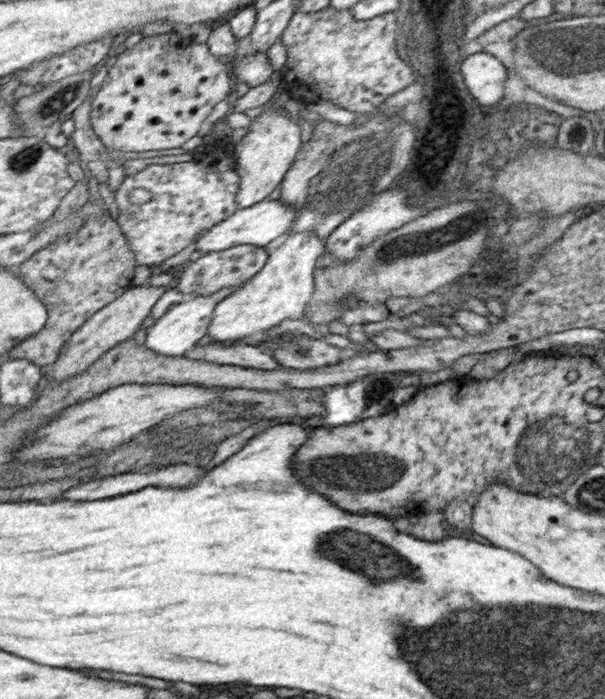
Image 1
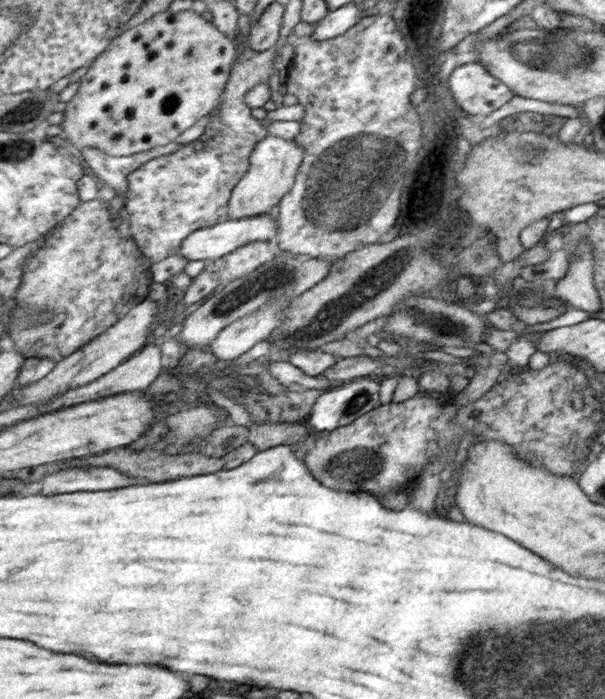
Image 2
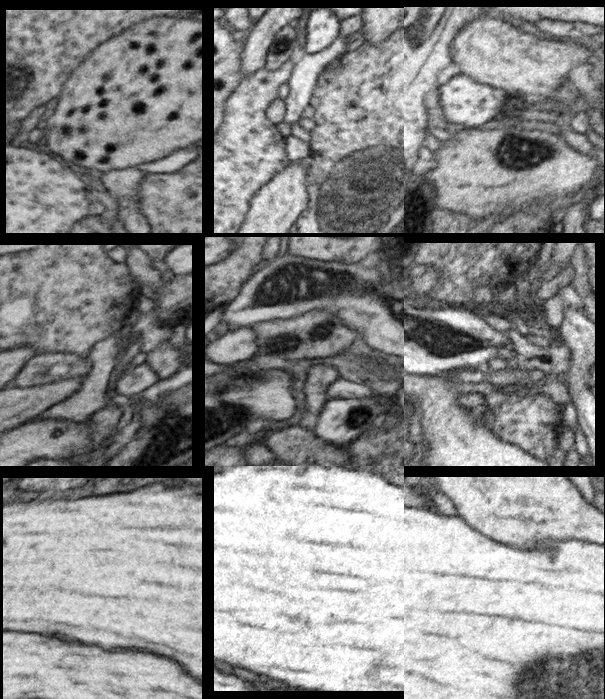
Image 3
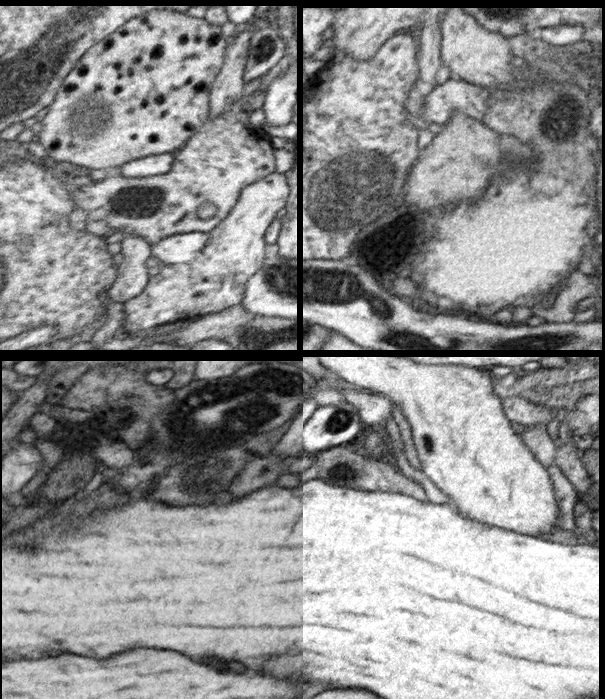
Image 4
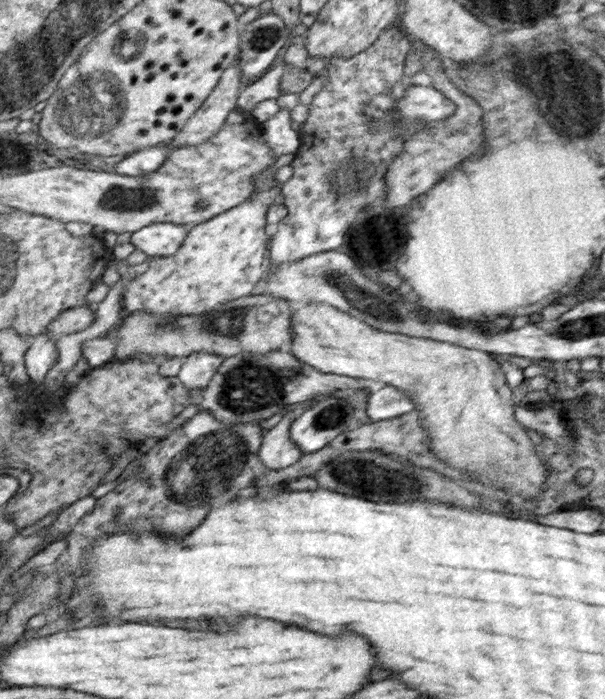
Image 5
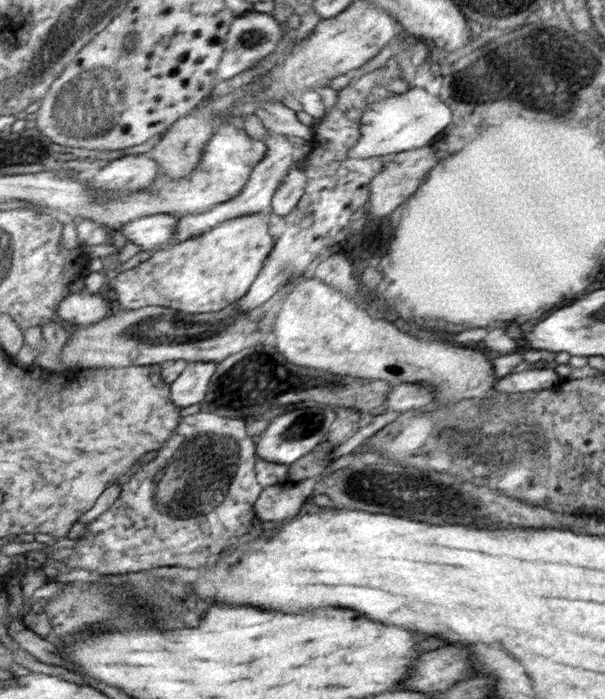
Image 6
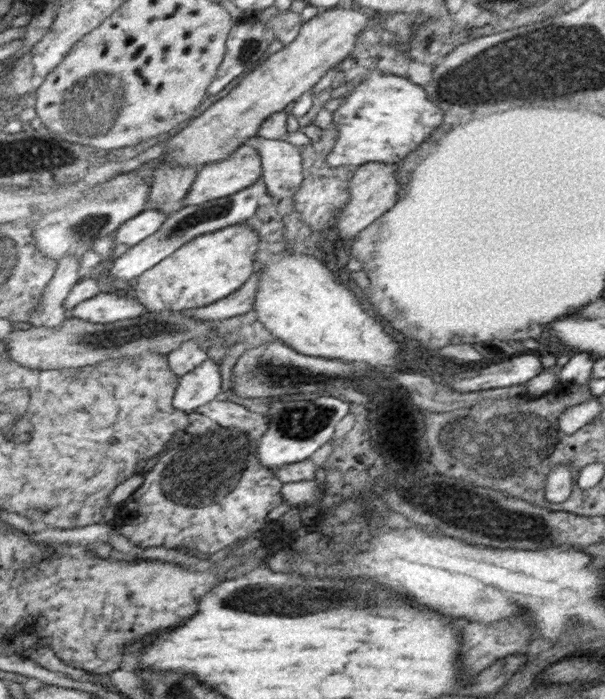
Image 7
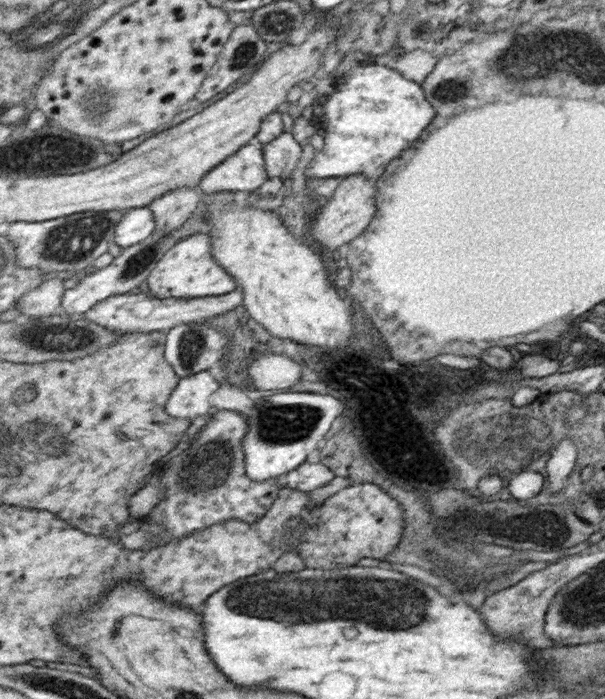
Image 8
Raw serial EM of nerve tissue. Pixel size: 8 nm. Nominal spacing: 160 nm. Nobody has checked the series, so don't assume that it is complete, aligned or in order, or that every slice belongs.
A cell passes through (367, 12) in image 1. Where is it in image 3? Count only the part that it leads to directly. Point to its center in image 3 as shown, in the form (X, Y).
(307, 71)

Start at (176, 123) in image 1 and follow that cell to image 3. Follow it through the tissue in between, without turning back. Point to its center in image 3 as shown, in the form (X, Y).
(154, 91)

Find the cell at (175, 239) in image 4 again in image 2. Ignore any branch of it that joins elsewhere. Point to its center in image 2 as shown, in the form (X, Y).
(209, 244)

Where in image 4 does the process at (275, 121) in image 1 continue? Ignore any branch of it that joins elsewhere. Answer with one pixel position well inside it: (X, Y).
(183, 292)

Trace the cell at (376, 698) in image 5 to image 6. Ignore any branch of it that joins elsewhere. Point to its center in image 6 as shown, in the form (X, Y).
(446, 665)

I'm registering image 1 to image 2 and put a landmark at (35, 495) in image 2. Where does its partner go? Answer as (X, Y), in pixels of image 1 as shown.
(26, 506)

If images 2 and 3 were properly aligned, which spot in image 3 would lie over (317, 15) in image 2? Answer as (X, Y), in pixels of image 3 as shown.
(330, 30)

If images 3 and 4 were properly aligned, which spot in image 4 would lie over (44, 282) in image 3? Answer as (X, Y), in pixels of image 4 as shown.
(42, 279)

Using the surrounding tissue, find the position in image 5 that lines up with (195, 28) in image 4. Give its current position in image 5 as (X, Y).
(204, 14)

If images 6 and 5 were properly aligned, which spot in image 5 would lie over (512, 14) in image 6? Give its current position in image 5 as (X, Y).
(522, 16)

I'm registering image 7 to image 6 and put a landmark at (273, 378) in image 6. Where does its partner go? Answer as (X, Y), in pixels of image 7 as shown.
(283, 372)

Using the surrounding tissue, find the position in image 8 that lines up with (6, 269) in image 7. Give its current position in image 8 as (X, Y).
(6, 269)

